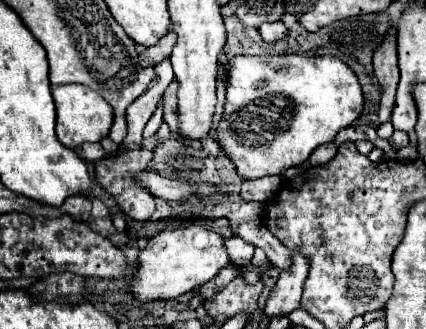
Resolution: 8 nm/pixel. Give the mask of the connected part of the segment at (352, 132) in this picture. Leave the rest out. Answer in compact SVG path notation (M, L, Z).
M348 126L348 128L340 130L338 136L336 136L336 144L340 146L340 144L344 144L344 142L348 142L348 140L352 140L352 142L370 140L376 148L384 150L384 154L386 154L388 158L394 158L394 156L396 156L396 150L392 150L390 144L388 144L388 140L382 140L382 138L376 134L374 128L368 128L368 126Z

